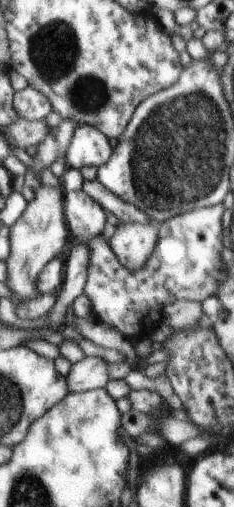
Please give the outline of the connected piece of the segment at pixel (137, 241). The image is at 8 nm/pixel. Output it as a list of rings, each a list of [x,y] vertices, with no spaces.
[[[121,223],[109,239],[110,248],[118,262],[128,270],[140,270],[152,256],[159,237],[159,226],[150,224]]]

